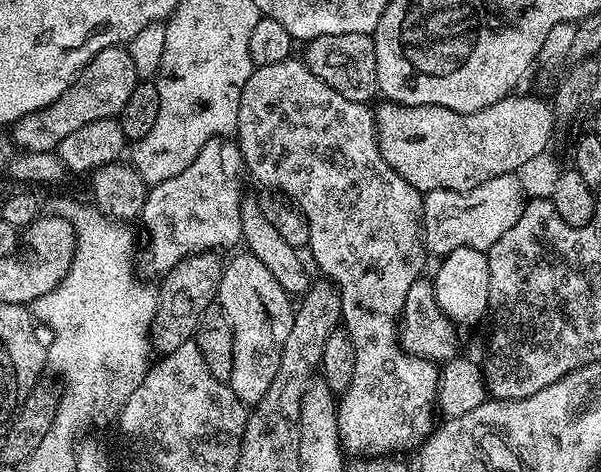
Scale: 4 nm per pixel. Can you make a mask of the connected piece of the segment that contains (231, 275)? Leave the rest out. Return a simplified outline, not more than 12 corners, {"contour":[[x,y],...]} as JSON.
{"contour":[[248,251],[224,262],[215,301],[235,339],[227,383],[267,395],[294,302]]}

